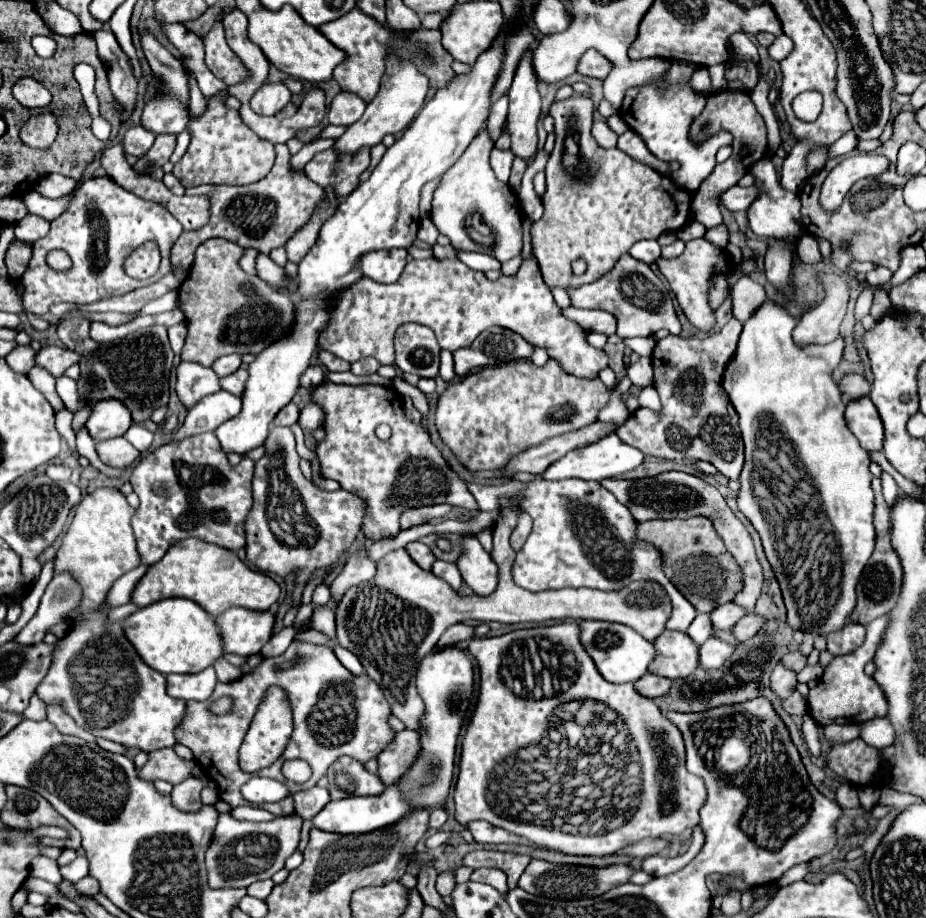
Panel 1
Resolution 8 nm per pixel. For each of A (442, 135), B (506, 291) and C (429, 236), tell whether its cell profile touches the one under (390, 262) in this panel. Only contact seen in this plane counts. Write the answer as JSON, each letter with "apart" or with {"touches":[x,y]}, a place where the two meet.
{"A":{"touches":[374,251]},"B":{"touches":[383,282]},"C":"apart"}

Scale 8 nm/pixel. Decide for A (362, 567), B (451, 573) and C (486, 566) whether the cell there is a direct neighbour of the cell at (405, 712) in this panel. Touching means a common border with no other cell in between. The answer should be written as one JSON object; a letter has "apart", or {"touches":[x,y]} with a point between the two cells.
{"A":{"touches":[359,584]},"B":{"touches":[444,580]},"C":{"touches":[498,578]}}

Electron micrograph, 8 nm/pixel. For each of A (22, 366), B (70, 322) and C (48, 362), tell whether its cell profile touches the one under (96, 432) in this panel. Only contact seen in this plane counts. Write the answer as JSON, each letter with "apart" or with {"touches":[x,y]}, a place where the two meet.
{"A":"apart","B":{"touches":[118,399]},"C":"apart"}

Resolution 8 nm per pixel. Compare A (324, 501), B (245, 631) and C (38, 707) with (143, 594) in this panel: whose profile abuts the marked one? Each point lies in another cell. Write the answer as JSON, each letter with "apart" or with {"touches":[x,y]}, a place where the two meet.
{"A":{"touches":[259,570]},"B":{"touches":[243,607]},"C":"apart"}

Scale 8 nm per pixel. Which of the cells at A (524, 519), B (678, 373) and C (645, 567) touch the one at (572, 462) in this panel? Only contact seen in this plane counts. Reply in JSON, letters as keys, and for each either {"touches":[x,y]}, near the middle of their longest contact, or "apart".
{"A":"apart","B":{"touches":[631,445]},"C":{"touches":[569,477]}}

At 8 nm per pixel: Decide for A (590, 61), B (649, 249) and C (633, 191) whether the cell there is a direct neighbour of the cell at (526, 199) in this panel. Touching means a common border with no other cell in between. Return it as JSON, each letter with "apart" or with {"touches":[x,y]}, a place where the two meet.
{"A":"apart","B":"apart","C":{"touches":[543,210]}}

